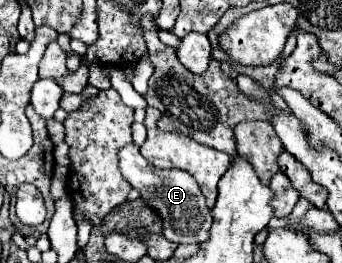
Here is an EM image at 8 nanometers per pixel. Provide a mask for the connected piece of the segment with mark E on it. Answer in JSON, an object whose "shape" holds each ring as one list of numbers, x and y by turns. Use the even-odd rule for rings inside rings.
{"shape":[[133,142,123,146,119,152,119,170,133,188,141,190,141,196,149,206,153,206,163,218,163,234,171,242,207,242,211,228,211,210,205,206,205,196,197,186,195,178,185,170,161,170,151,166,139,152,139,146]]}

